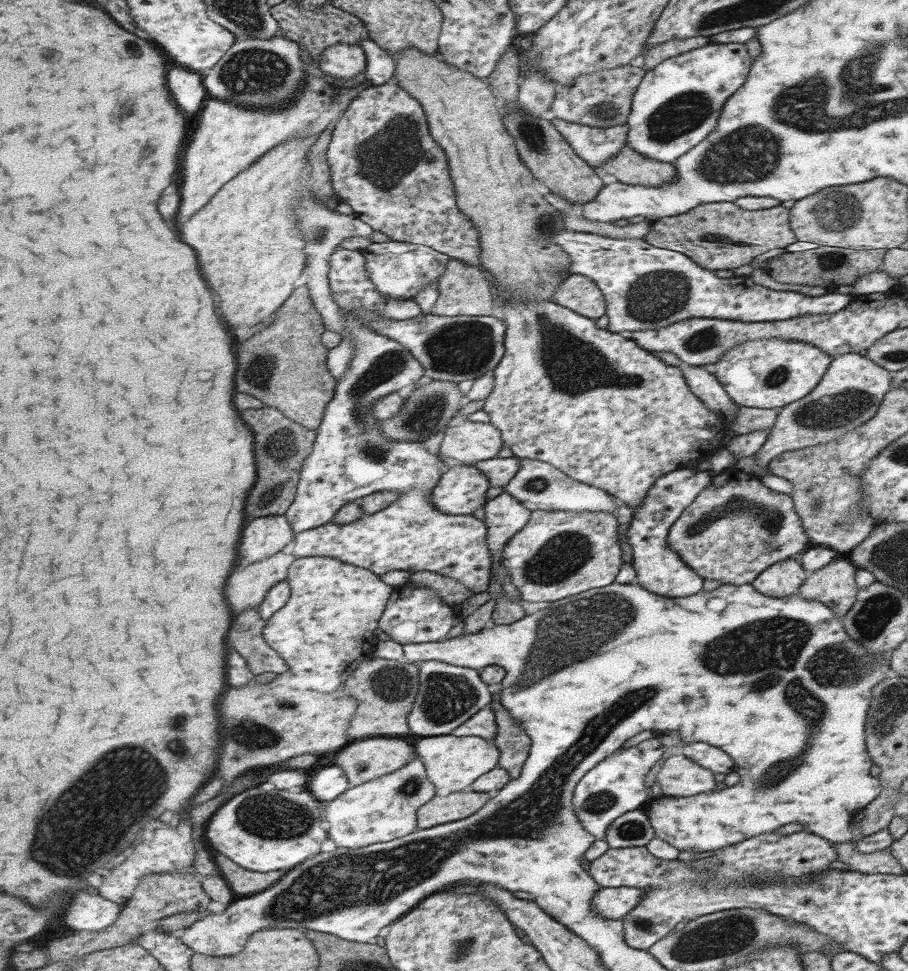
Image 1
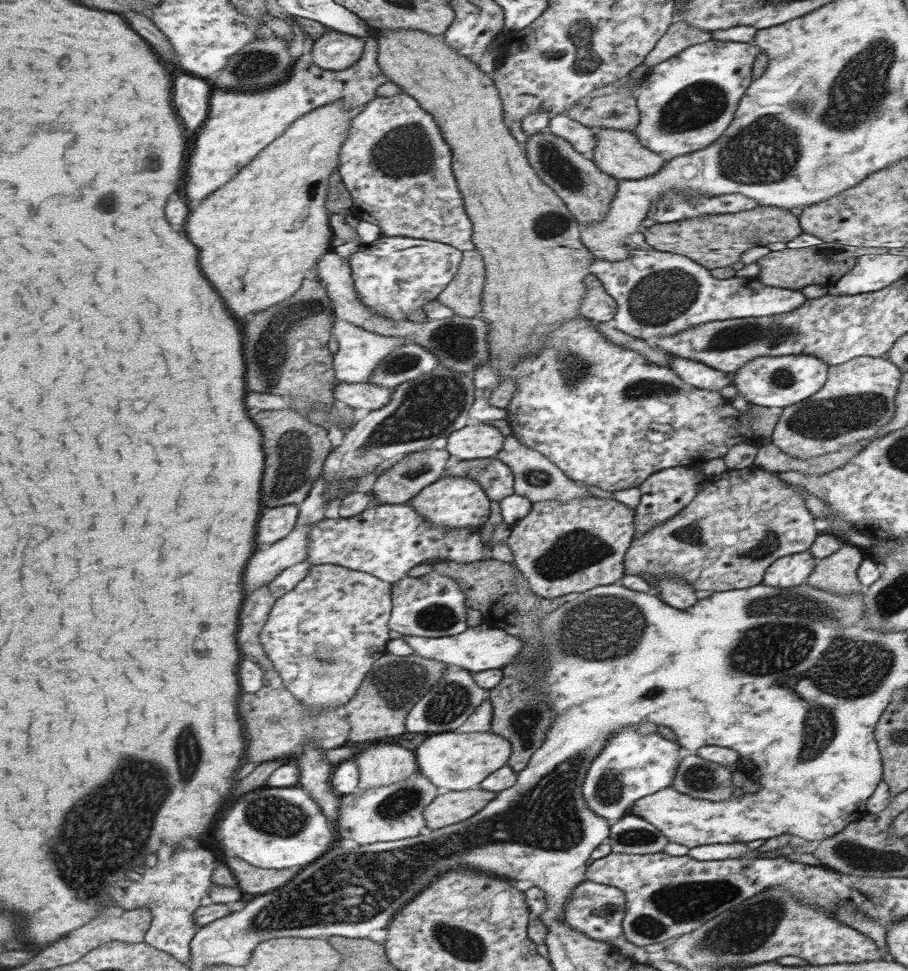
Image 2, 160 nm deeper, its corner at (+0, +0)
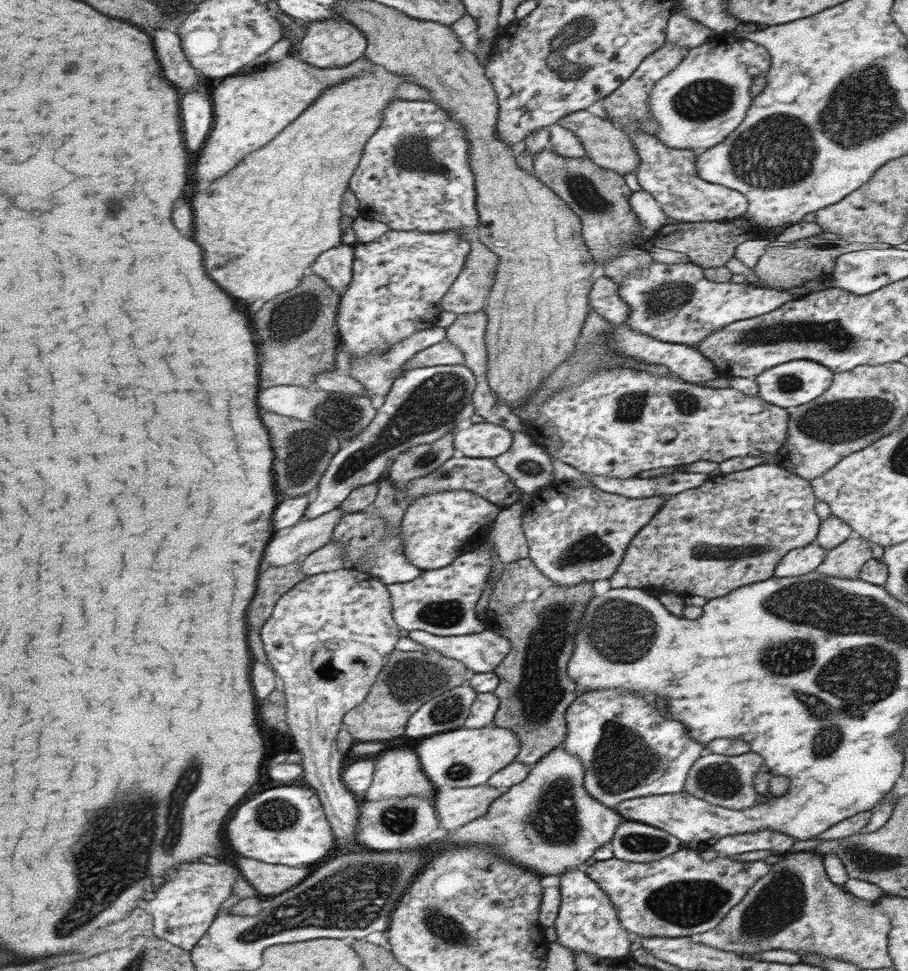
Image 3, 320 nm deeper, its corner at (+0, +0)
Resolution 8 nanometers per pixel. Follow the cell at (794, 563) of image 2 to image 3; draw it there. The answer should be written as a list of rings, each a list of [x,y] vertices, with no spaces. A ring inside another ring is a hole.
[[[817,544],[791,550],[781,558],[781,562],[775,568],[775,576],[777,578],[794,577],[815,571],[817,566],[824,561],[827,552],[828,550],[823,550]]]

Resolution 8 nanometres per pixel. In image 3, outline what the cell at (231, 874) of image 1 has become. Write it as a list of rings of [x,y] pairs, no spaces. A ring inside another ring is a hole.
[[[241,858],[239,868],[243,876],[257,888],[259,896],[265,898],[287,893],[311,874],[309,868],[277,866],[277,864],[259,862],[253,858]]]

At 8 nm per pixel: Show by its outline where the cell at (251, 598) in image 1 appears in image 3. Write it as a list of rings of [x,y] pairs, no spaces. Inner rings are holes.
[[[339,507],[317,518],[306,521],[301,520],[288,529],[278,530],[276,537],[271,542],[271,546],[269,546],[269,554],[265,554],[265,570],[271,568],[271,566],[287,566],[288,564],[296,563],[303,558],[313,555],[317,550],[324,548],[332,540],[333,533],[345,514],[347,512]]]

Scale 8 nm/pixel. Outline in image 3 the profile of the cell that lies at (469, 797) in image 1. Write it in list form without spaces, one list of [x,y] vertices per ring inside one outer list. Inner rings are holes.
[[[487,784],[439,790],[434,806],[440,818],[441,831],[456,830],[484,816],[492,802],[503,792],[505,789],[496,789]]]

